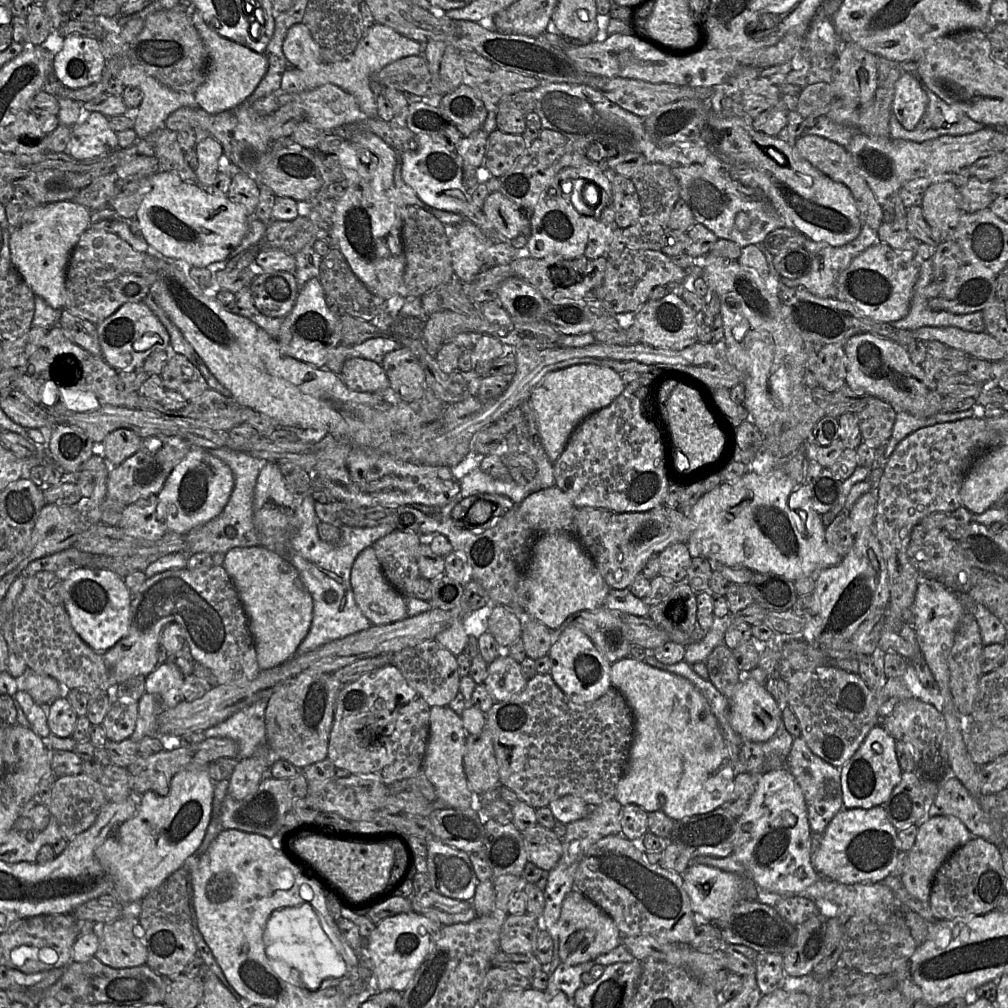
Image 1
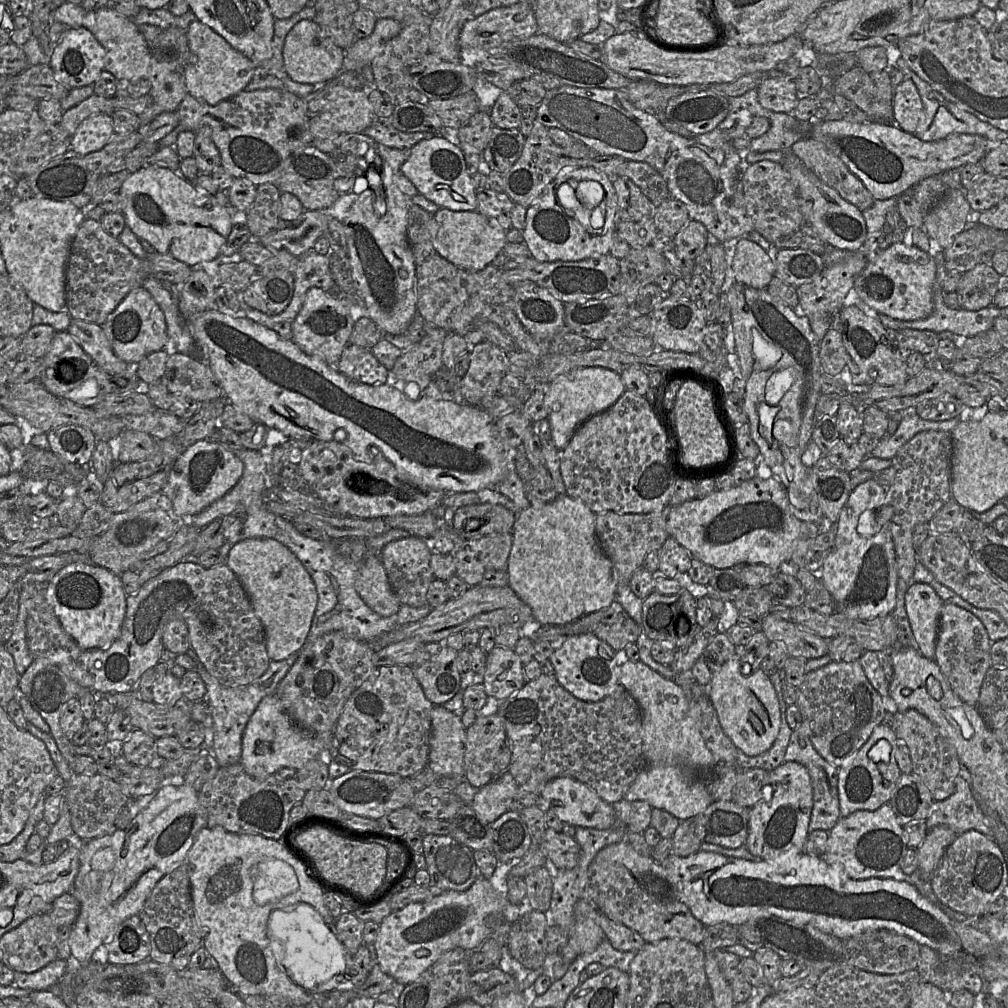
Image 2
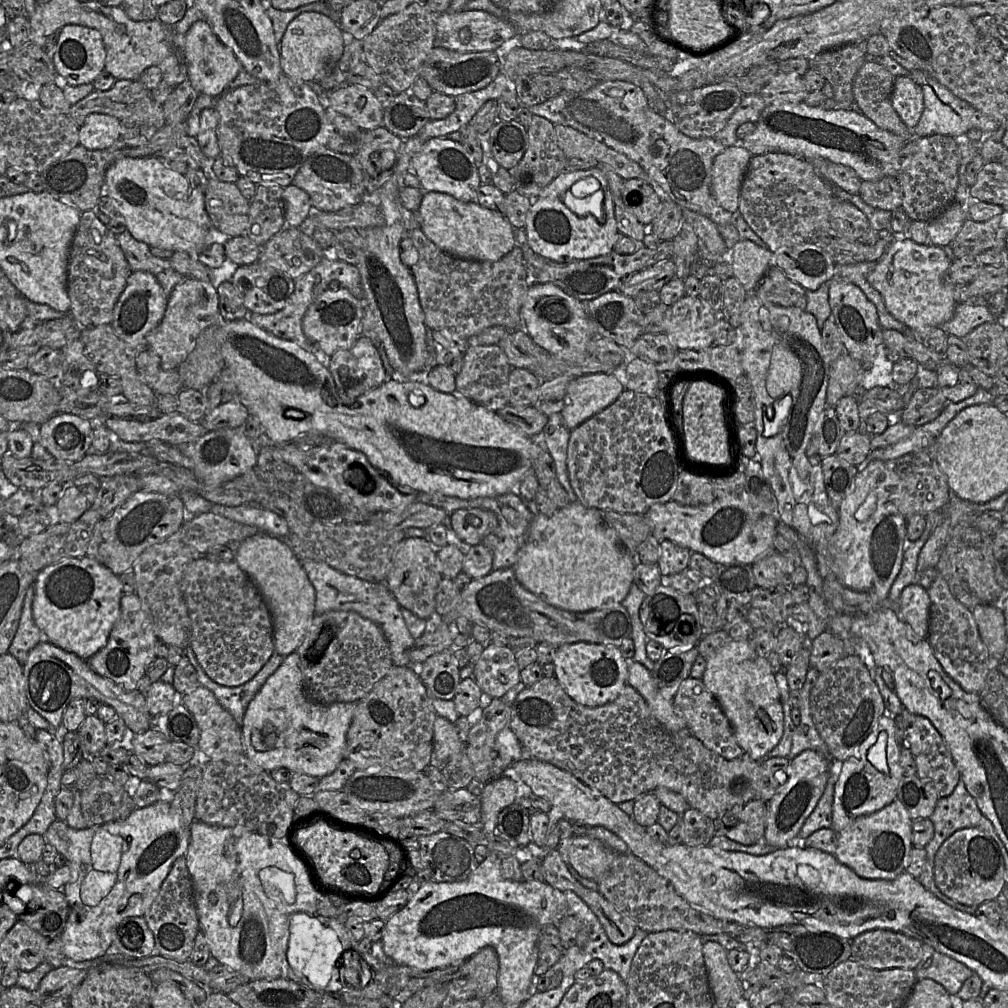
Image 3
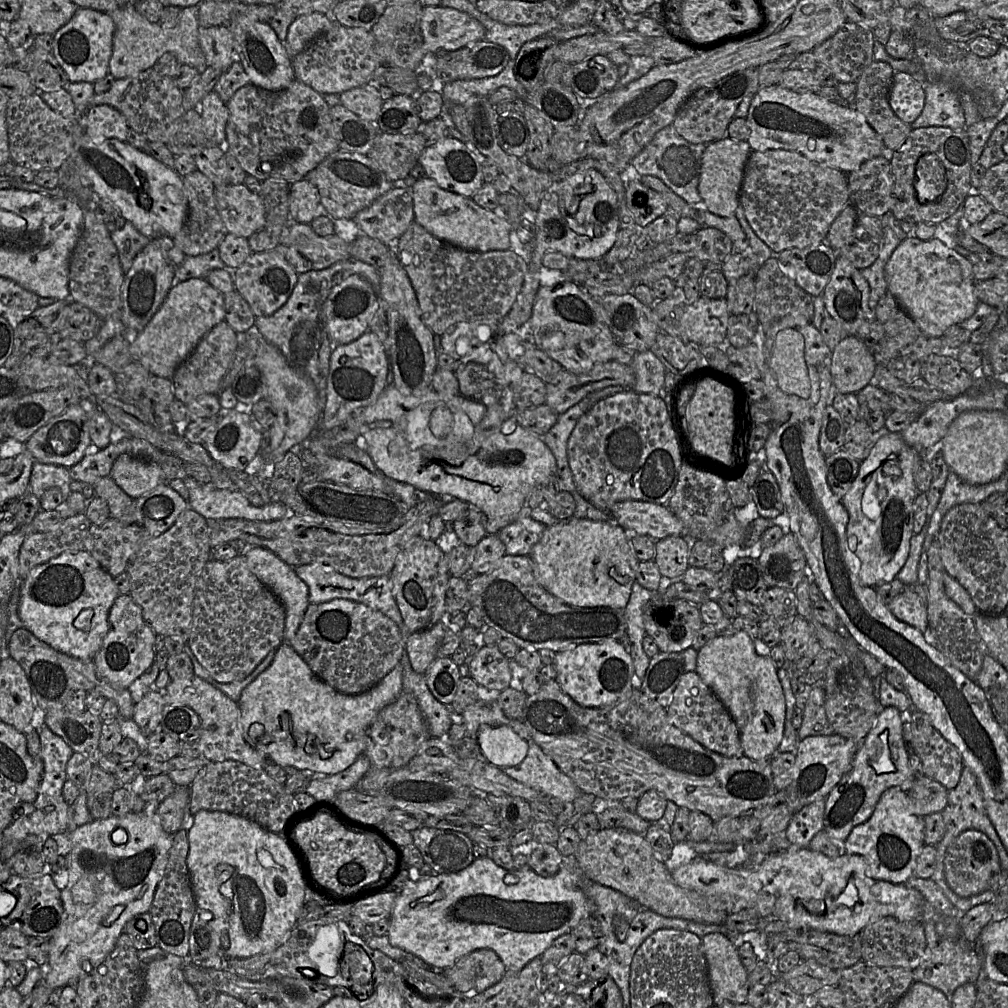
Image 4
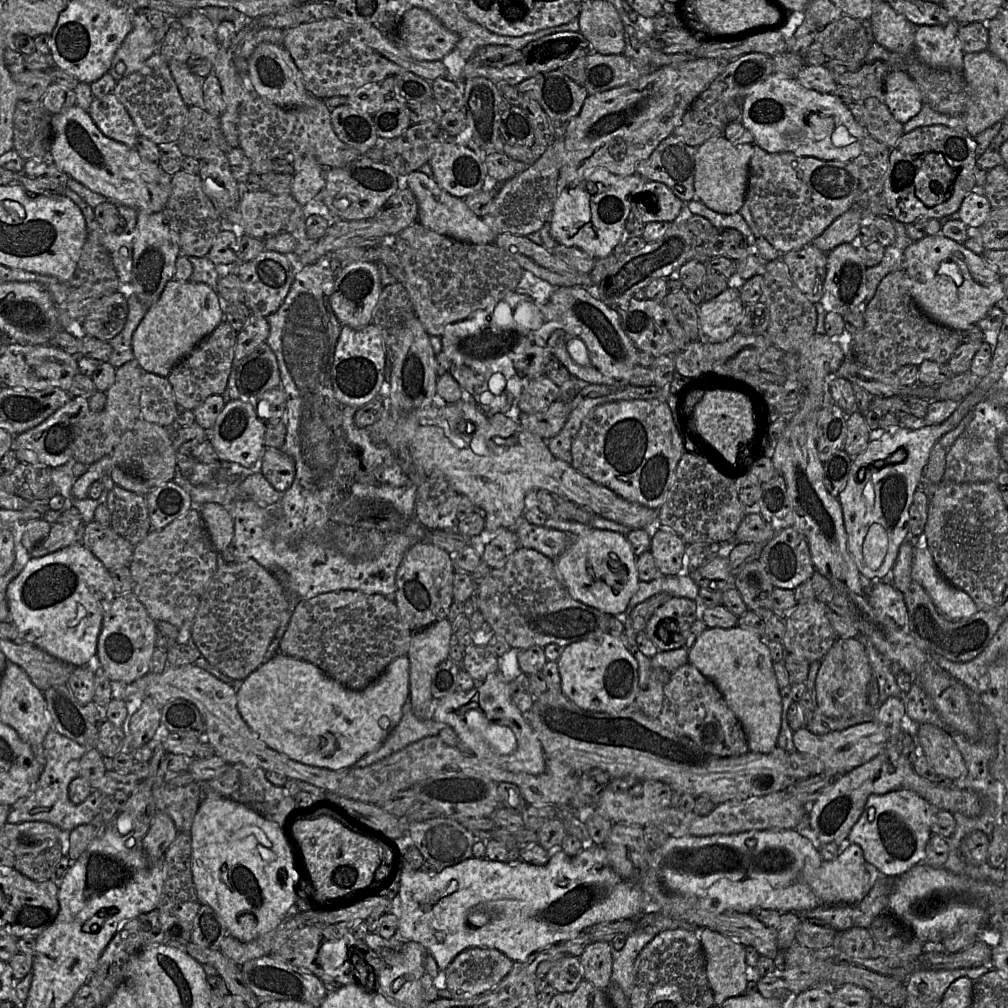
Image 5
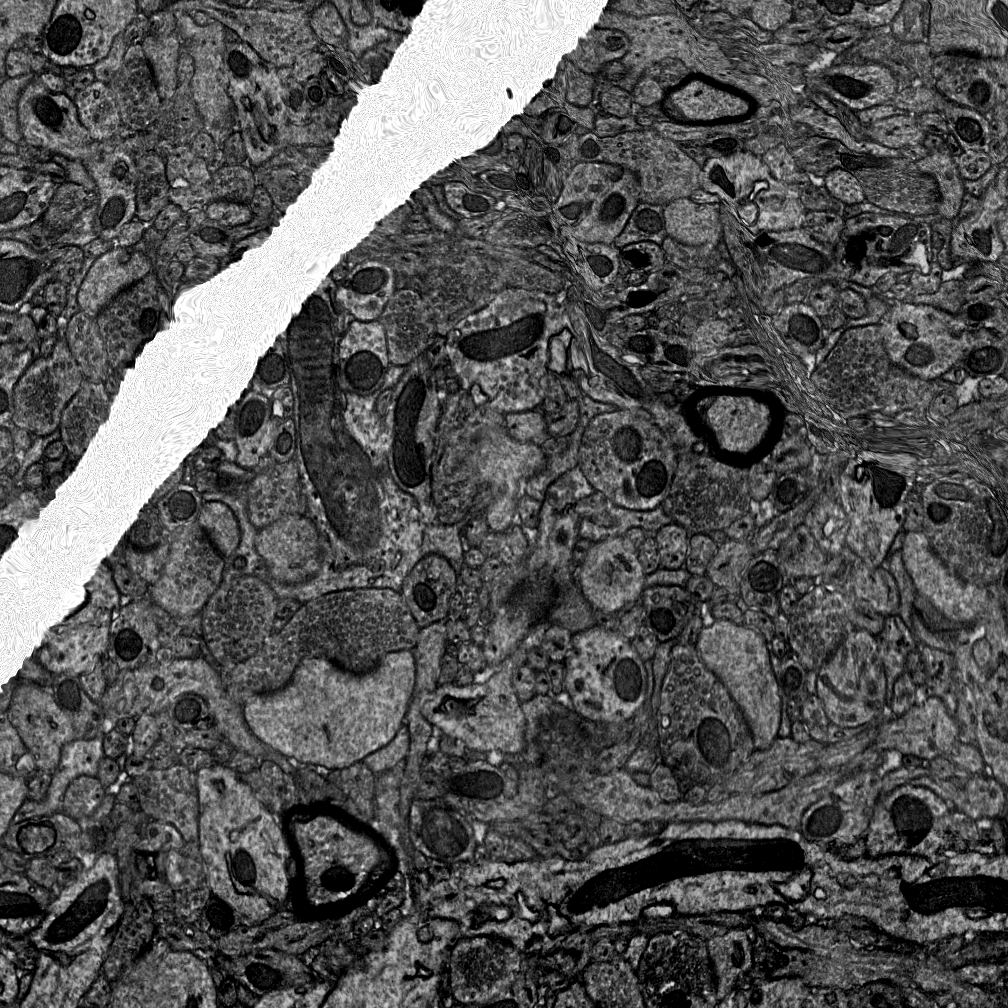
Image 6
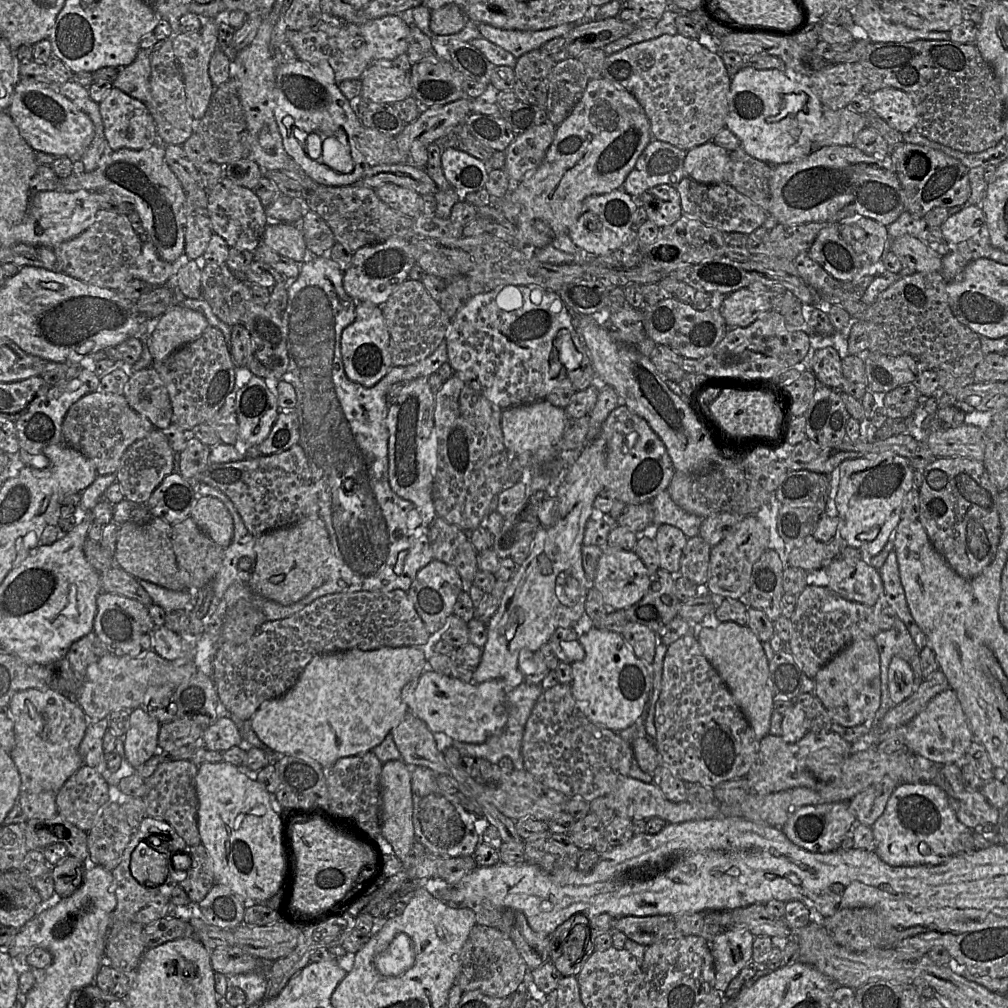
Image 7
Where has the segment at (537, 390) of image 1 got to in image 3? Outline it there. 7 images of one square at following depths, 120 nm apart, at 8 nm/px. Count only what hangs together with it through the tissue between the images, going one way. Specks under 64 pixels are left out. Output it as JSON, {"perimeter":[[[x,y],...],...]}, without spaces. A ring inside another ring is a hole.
{"perimeter":[[[617,371],[586,374],[573,378],[560,411],[565,426],[573,430],[594,414],[611,405],[624,390]]]}

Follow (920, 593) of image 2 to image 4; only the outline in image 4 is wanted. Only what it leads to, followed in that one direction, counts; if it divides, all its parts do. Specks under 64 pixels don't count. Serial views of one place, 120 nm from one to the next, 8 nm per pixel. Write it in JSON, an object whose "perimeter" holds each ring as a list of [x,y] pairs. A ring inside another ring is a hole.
{"perimeter":[[[906,589],[893,598],[887,606],[897,619],[927,635],[927,604],[924,598],[918,594],[915,589]]]}

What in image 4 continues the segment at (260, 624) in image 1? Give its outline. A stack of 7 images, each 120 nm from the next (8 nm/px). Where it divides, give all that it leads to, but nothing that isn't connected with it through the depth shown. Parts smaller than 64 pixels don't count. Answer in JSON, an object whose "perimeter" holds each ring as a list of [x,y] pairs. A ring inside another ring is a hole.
{"perimeter":[[[248,546],[243,553],[249,569],[266,585],[279,599],[285,608],[285,628],[283,642],[289,643],[297,633],[305,611],[310,604],[308,586],[295,573],[294,568],[281,560],[267,548]]]}

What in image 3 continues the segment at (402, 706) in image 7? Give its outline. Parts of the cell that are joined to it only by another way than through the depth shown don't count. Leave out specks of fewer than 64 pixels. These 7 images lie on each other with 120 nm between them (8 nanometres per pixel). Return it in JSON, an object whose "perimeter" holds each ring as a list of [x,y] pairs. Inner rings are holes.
{"perimeter":[[[296,652],[287,655],[250,701],[243,718],[245,755],[267,772],[287,768],[321,778],[345,758],[346,735],[356,703],[320,704],[308,697]]]}

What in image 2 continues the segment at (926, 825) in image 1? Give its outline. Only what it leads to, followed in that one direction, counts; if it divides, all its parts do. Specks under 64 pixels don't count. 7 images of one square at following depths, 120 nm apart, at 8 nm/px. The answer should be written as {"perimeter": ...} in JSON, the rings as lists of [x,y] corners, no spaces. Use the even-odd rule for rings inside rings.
{"perimeter":[[[937,826],[928,831],[921,845],[916,849],[918,872],[930,879],[947,847],[955,840],[956,834],[946,826]]]}

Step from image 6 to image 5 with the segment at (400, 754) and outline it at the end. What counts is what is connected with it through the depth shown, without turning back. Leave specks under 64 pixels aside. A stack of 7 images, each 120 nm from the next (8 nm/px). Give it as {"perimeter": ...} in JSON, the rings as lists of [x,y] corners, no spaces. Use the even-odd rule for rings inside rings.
{"perimeter":[[[409,698],[403,706],[403,715],[388,738],[375,751],[364,755],[352,767],[363,768],[372,765],[408,745],[427,736],[438,736],[447,725],[433,719],[420,720],[412,712]]]}

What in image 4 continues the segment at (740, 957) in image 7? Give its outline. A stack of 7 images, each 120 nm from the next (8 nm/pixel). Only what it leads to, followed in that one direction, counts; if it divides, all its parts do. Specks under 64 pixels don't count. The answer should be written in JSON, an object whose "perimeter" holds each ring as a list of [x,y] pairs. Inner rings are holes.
{"perimeter":[[[708,933],[702,943],[714,1004],[747,1002],[748,970],[741,962],[737,943],[722,933]]]}

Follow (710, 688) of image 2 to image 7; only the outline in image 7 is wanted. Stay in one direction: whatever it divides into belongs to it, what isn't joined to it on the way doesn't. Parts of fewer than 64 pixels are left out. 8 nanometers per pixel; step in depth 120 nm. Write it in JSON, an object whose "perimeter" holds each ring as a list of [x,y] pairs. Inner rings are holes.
{"perimeter":[[[721,622],[717,626],[698,626],[696,637],[703,655],[718,672],[734,700],[749,721],[758,740],[769,734],[774,691],[762,642],[747,625]]]}

